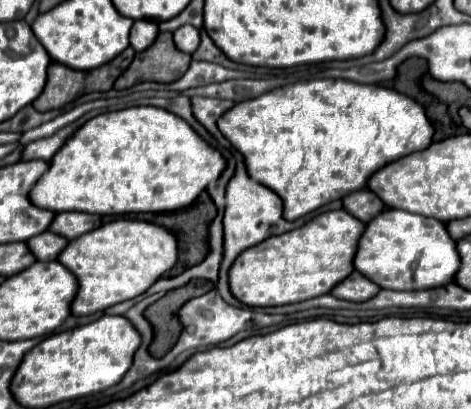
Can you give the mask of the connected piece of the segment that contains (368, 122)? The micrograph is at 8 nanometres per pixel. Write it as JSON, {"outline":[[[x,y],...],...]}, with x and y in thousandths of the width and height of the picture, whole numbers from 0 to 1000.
{"outline":[[[707,191],[648,196],[648,200],[626,200],[626,205],[618,205],[618,210],[609,205],[609,210],[584,215],[584,220],[575,220],[575,225],[567,225],[567,230],[554,230],[554,235],[529,244],[529,249],[507,249],[507,254],[499,254],[482,279],[473,279],[473,284],[465,289],[461,308],[465,308],[469,328],[520,381],[520,401],[524,401],[529,430],[533,430],[541,445],[563,450],[567,460],[575,460],[580,469],[588,469],[588,474],[597,479],[601,504],[605,504],[605,513],[601,513],[605,538],[631,538],[631,533],[639,533],[639,528],[648,528],[648,523],[656,523],[656,518],[669,518],[673,509],[682,509],[682,504],[690,504],[690,499],[699,499],[699,494],[707,494],[707,489],[724,489],[724,484],[732,484],[732,479],[745,474],[745,469],[771,465],[771,460],[779,455],[783,435],[788,435],[800,416],[809,416],[813,406],[822,406],[822,401],[830,401],[830,396],[839,396],[839,391],[847,391],[847,386],[856,386],[856,381],[868,381],[868,377],[877,377],[877,372],[902,367],[902,362],[919,347],[919,328],[924,328],[924,318],[919,318],[911,289],[902,284],[902,264],[898,264],[890,249],[881,249],[877,240],[868,240],[868,235],[860,235],[860,230],[847,230],[847,225],[839,225],[839,220],[830,220],[830,215],[817,215],[817,210],[762,205],[762,200],[745,200],[745,196],[707,196]]]}

